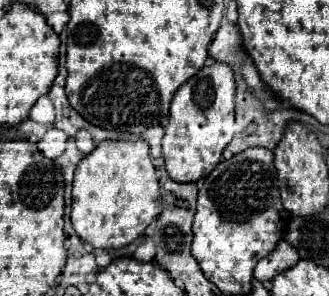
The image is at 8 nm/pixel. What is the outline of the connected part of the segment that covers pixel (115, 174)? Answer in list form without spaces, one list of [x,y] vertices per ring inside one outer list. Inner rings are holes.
[[[104,141],[86,155],[74,173],[72,225],[76,235],[94,249],[120,249],[144,235],[146,227],[160,215],[160,183],[146,141]]]

